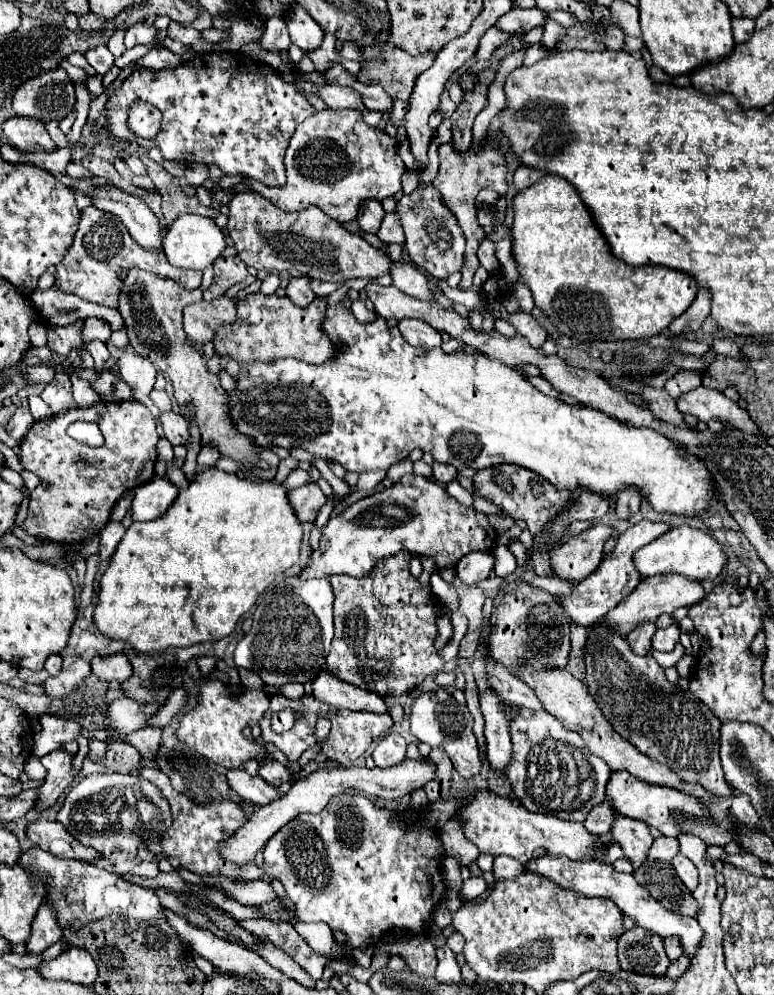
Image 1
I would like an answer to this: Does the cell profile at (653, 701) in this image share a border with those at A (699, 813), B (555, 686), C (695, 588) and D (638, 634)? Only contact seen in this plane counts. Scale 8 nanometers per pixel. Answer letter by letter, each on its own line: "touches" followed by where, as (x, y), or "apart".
A: touches (726, 796)
B: touches (641, 751)
C: touches (614, 628)
D: touches (632, 648)

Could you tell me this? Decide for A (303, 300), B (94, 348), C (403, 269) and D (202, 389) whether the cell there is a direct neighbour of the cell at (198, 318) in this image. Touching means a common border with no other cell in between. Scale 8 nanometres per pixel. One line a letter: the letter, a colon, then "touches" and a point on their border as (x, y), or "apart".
A: apart
B: apart
C: apart
D: touches (183, 325)

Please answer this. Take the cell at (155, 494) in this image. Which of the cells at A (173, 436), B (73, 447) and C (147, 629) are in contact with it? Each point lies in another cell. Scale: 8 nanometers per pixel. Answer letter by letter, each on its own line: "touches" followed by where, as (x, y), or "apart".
A: apart
B: touches (145, 481)
C: touches (162, 514)

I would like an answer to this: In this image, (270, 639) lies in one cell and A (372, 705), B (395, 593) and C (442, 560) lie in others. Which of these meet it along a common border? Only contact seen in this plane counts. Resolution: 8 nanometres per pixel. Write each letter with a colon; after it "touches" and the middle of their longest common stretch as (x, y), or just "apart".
A: touches (316, 674)
B: touches (333, 619)
C: touches (312, 578)

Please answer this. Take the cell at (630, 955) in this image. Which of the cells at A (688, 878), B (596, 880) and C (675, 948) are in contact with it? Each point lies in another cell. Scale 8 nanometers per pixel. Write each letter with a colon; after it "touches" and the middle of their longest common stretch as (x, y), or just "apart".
A: apart
B: touches (650, 932)
C: touches (666, 951)

